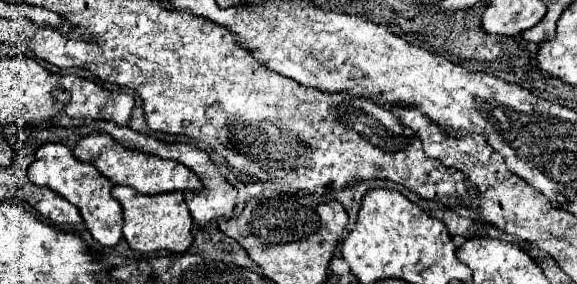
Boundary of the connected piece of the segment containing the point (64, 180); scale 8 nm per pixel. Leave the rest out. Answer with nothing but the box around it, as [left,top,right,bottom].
[29,143,123,247]

